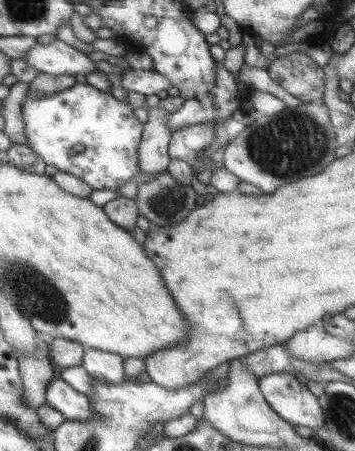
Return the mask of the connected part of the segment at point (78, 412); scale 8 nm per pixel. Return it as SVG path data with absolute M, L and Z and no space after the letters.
M58 374L44 390L44 400L48 406L58 410L65 420L76 422L76 420L90 420L92 418L90 399L65 384Z

